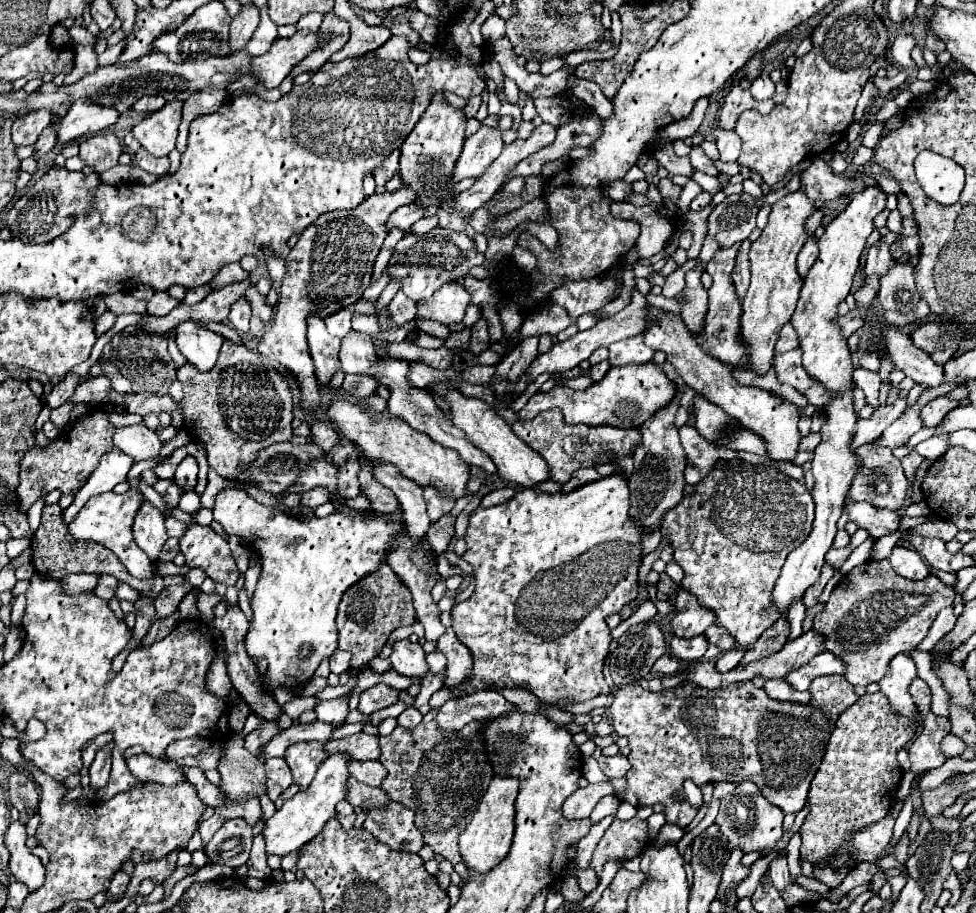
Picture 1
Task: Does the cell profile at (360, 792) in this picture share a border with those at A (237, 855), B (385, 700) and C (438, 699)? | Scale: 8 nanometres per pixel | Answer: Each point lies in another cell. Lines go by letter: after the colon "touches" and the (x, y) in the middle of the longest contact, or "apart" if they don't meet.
A: apart
B: apart
C: apart

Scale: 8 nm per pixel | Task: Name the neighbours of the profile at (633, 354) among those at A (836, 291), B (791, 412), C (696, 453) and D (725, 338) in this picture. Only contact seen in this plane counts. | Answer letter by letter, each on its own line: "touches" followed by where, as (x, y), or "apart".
A: apart
B: touches (647, 344)
C: apart
D: apart

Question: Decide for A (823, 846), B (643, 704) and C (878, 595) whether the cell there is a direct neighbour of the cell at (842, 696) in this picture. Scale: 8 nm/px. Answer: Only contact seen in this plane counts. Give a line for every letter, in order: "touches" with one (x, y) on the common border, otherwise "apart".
A: touches (846, 709)
B: touches (820, 713)
C: touches (847, 681)

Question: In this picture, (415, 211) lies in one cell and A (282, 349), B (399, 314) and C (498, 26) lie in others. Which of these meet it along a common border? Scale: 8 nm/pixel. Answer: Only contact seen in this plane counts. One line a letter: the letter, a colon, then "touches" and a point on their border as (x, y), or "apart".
A: touches (396, 209)
B: apart
C: apart

